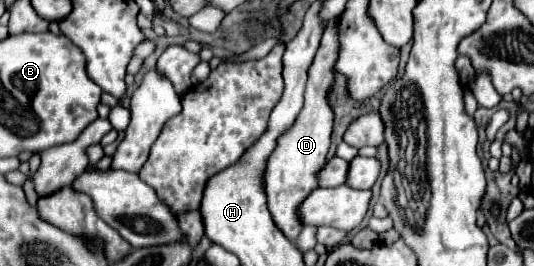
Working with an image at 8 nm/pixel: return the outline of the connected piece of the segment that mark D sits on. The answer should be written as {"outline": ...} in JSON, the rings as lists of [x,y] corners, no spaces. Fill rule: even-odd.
{"outline":[[[329,21],[321,47],[313,59],[313,65],[309,67],[309,79],[305,89],[305,105],[293,123],[293,129],[281,137],[281,145],[273,151],[273,157],[267,163],[265,171],[265,191],[267,191],[267,205],[271,211],[271,217],[279,231],[295,243],[299,237],[303,223],[299,217],[299,205],[307,199],[307,195],[319,187],[317,173],[327,163],[327,151],[331,143],[331,127],[333,127],[333,111],[327,101],[327,93],[333,85],[333,61],[337,59],[337,21]]]}

